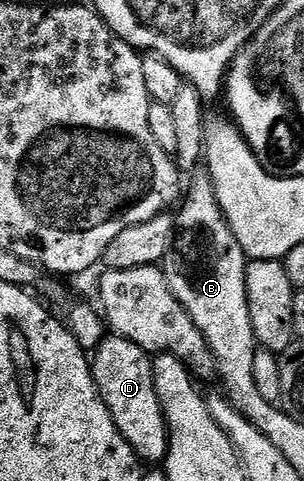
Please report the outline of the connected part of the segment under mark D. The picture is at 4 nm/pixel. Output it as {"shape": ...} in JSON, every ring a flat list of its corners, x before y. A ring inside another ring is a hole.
{"shape":[[117,335,103,336,97,349,92,353,92,372,94,388,100,391,102,403,108,407,110,420,116,423,118,436,126,440,132,447,135,458,142,461,165,462,166,452,170,446,170,428,166,425,166,416,160,403,160,395,156,395,154,382,154,363,151,354,145,353,140,346]]}

